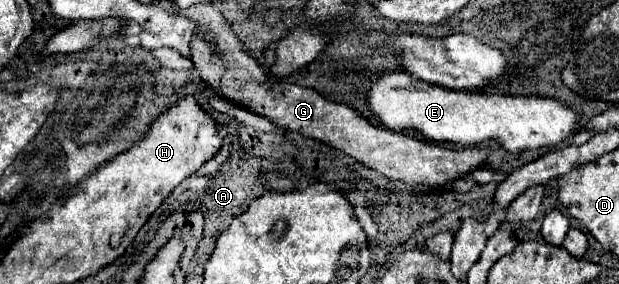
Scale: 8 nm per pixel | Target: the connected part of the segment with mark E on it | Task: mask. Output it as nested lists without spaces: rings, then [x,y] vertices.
[[[407,72],[381,74],[379,80],[373,80],[367,100],[371,102],[371,110],[391,130],[399,132],[405,128],[417,128],[429,140],[455,142],[463,146],[473,146],[495,138],[509,152],[539,150],[543,146],[559,144],[577,128],[577,114],[553,98],[511,98],[455,92],[441,86],[431,86]]]

